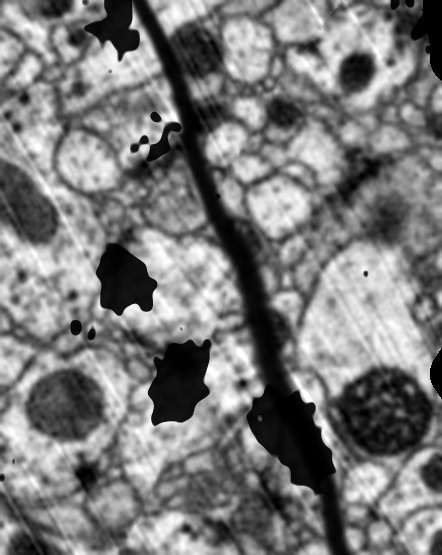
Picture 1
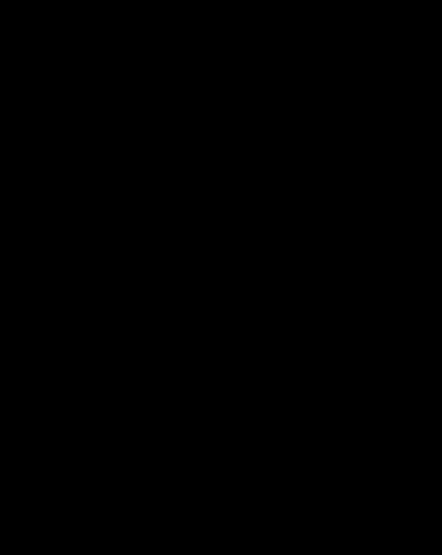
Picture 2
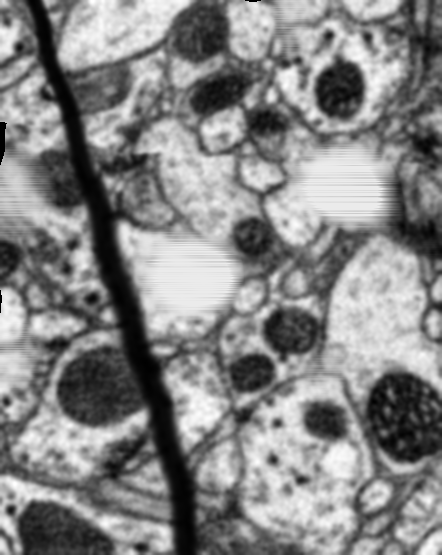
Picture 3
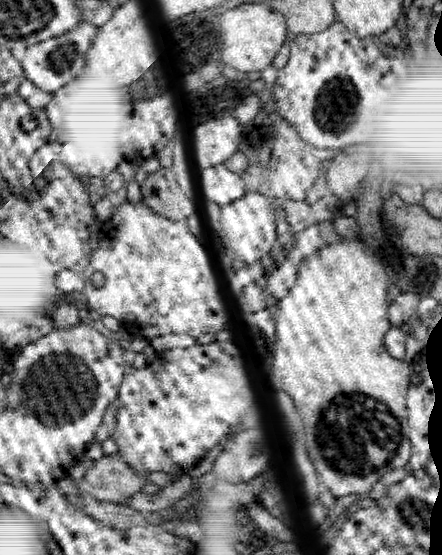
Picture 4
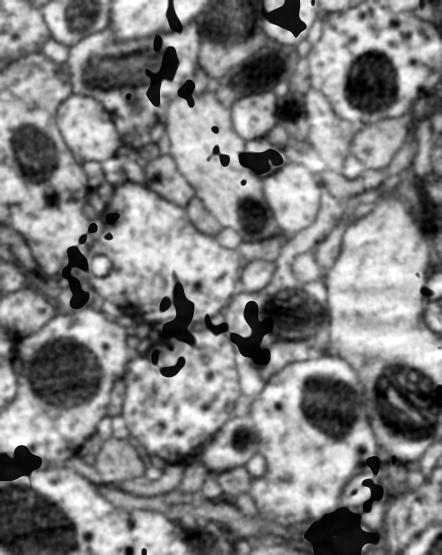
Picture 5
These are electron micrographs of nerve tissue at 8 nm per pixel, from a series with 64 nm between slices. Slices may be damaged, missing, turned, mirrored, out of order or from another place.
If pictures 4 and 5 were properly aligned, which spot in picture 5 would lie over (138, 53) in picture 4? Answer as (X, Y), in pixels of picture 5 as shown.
(147, 12)

